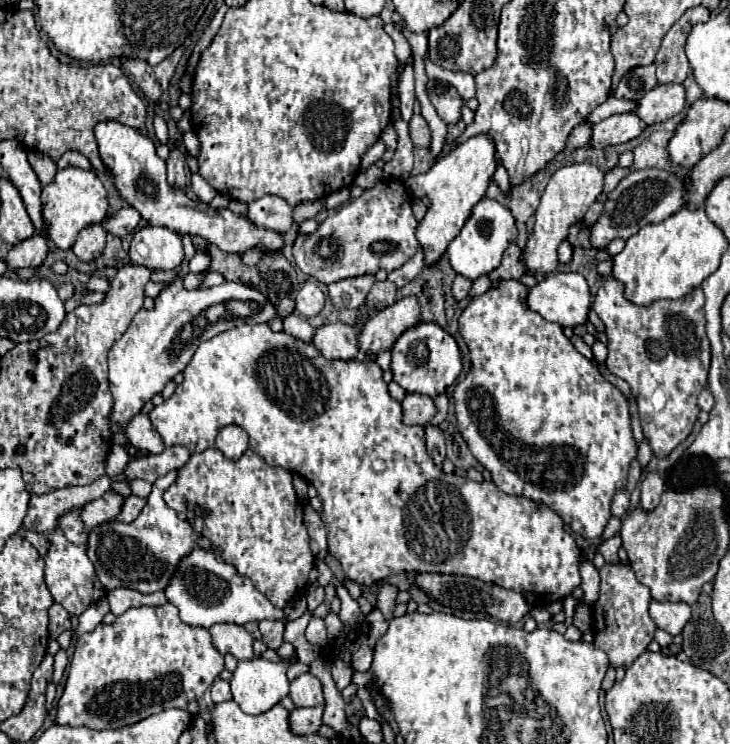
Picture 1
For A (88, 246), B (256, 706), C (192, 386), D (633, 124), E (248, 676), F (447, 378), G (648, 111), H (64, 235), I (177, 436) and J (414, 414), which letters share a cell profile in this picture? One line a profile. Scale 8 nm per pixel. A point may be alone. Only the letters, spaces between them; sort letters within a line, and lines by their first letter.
A
B E
C I
D
F
G
H
J

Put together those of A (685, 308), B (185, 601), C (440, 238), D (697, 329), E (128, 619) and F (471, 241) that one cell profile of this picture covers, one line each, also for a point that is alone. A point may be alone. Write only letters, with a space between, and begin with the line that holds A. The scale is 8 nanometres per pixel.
A D
B
C
E
F

